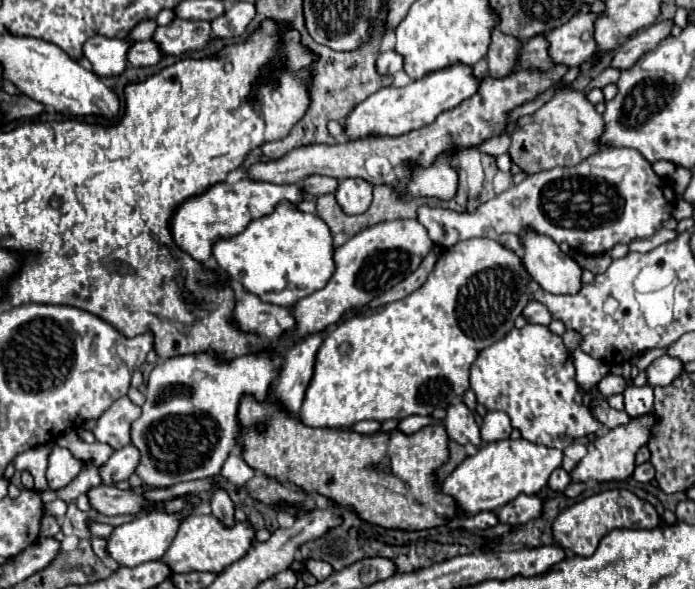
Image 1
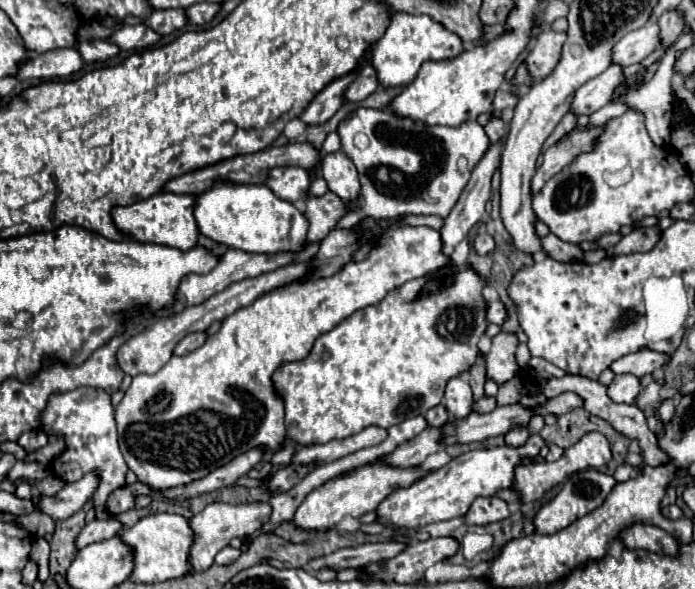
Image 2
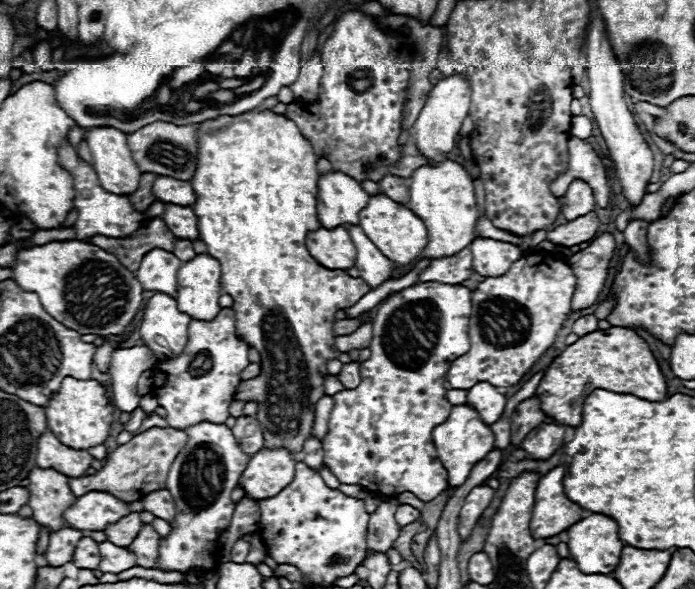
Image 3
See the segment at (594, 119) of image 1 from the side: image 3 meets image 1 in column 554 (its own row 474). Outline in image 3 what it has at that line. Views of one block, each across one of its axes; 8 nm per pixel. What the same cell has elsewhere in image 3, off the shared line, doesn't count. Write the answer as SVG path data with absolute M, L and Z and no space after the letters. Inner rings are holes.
M150 428L150 430L134 436L128 444L118 446L114 452L110 452L104 460L102 470L98 470L92 476L70 478L68 484L74 492L74 496L82 496L90 490L98 490L98 492L108 492L108 494L112 494L124 502L140 500L148 492L162 490L166 486L168 470L170 470L174 458L178 456L178 452L182 450L182 446L186 444L186 440L188 440L188 436L184 434L184 430Z

